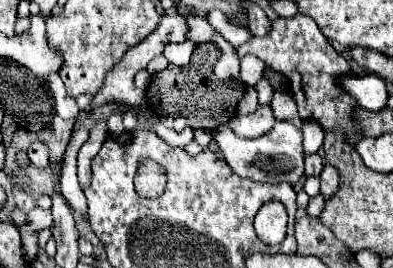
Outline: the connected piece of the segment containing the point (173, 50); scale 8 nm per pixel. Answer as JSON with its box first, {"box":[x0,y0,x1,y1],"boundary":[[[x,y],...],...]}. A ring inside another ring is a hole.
{"box":[164,40,194,66],"boundary":[[[184,40],[184,42],[178,42],[178,44],[168,44],[166,48],[164,48],[164,56],[166,56],[166,60],[170,62],[170,64],[176,64],[176,66],[186,66],[188,62],[190,62],[190,54],[192,54],[192,50],[194,50],[194,42],[190,42],[190,40]]]}

